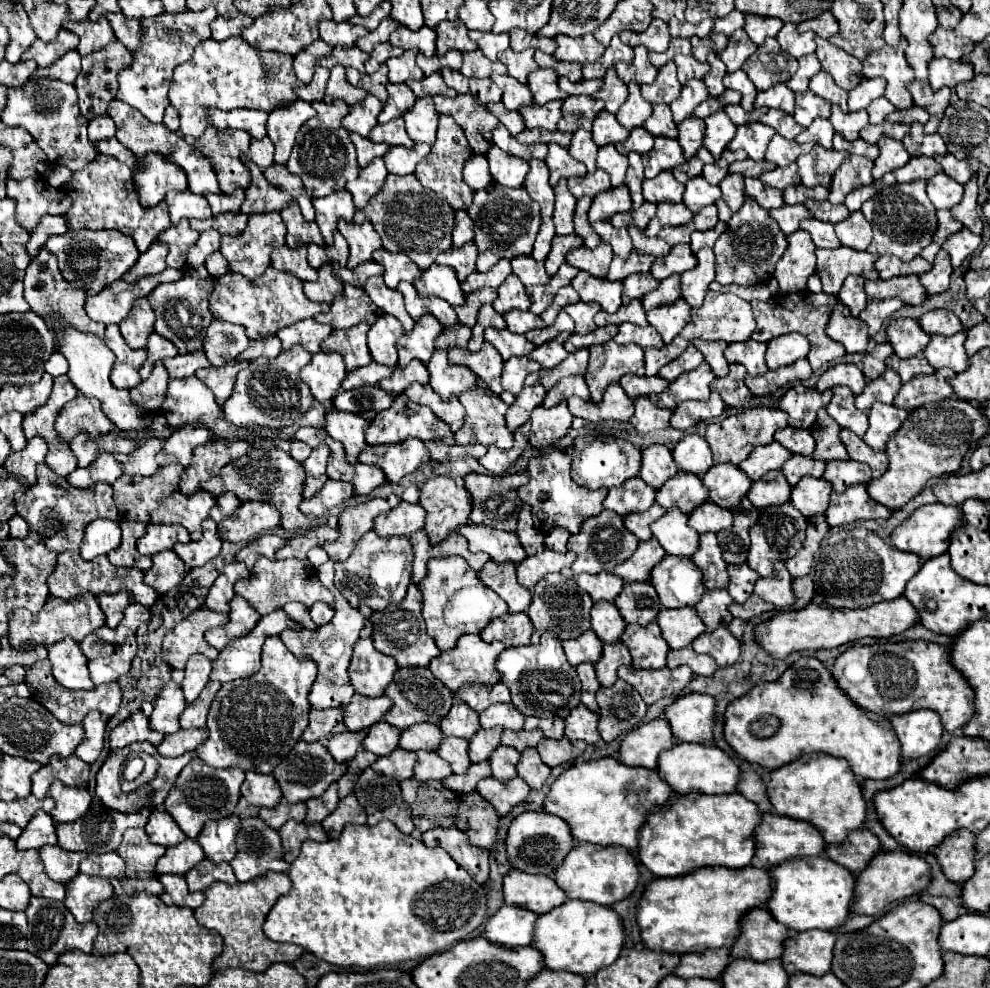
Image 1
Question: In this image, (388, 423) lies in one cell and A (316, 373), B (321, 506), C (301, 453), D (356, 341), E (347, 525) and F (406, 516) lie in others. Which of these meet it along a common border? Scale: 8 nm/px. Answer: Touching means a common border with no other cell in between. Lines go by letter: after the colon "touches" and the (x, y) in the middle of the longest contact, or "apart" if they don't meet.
A: apart
B: apart
C: apart
D: apart
E: apart
F: apart

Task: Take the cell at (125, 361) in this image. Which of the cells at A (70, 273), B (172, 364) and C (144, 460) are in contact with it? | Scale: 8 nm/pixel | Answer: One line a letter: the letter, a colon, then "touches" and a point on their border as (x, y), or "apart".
A: apart
B: apart
C: apart

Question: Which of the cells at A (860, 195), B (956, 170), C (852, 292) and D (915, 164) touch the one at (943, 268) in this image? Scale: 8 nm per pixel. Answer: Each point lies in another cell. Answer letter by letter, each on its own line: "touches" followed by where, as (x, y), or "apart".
A: apart
B: apart
C: apart
D: apart

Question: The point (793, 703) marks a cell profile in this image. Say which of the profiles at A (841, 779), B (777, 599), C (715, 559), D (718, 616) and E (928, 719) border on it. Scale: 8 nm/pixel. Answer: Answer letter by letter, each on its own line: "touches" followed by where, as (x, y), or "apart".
A: touches (828, 755)
B: apart
C: apart
D: apart
E: touches (896, 737)

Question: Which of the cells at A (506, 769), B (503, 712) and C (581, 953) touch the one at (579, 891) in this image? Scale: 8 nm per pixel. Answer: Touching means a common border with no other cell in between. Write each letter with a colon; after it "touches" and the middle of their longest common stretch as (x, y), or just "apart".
A: apart
B: apart
C: touches (590, 902)

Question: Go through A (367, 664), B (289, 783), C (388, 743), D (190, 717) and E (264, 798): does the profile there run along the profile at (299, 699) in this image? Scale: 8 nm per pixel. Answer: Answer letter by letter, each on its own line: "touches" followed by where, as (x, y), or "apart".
A: apart
B: touches (285, 756)
C: apart
D: touches (210, 704)
E: touches (259, 772)

